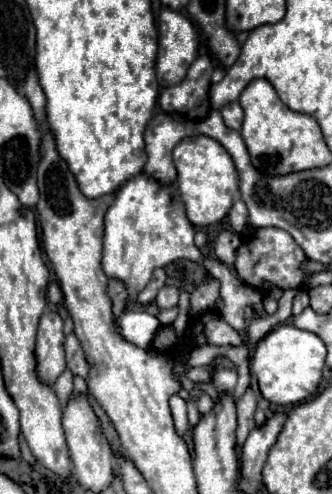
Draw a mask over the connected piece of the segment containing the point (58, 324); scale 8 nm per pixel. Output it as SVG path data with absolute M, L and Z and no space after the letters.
M48 312L40 318L34 352L38 380L44 384L54 384L56 378L66 370L62 318L56 312Z

